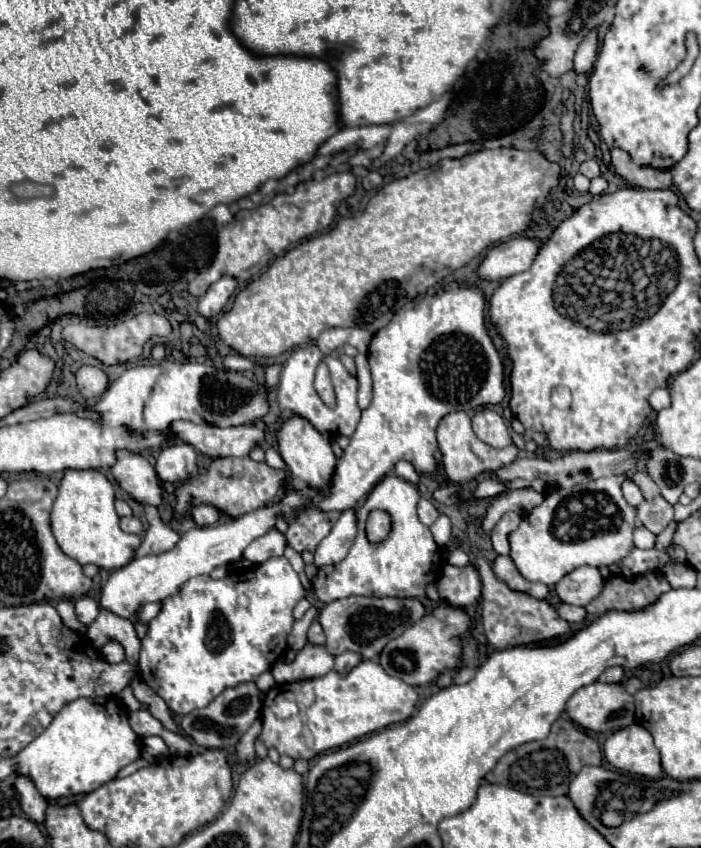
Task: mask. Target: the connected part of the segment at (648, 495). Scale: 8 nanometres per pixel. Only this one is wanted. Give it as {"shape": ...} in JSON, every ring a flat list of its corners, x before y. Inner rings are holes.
{"shape":[[636,471,636,473,630,477,630,481,636,483,636,485,640,487,640,491,642,491,642,495,644,495,646,501,650,501,650,499,654,499,654,497,658,495,658,487,656,487,656,483,654,483,646,473]]}

